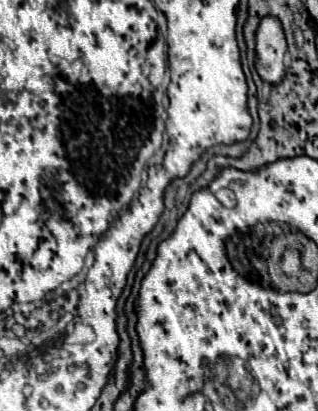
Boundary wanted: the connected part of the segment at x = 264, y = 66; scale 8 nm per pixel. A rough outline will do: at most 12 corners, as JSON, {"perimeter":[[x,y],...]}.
{"perimeter":[[277,17],[255,31],[255,69],[267,85],[285,77],[285,33]]}

